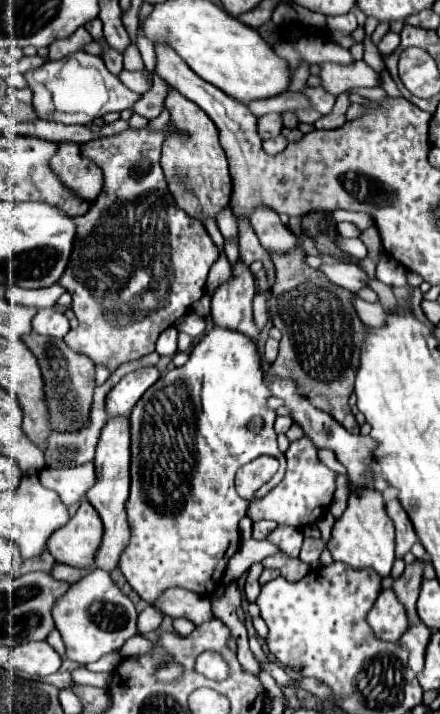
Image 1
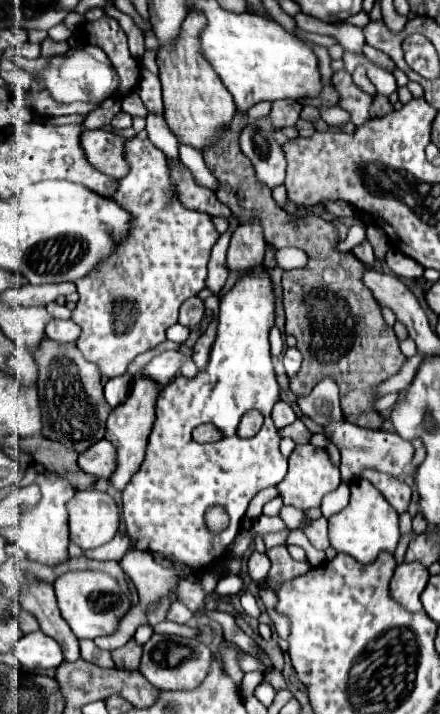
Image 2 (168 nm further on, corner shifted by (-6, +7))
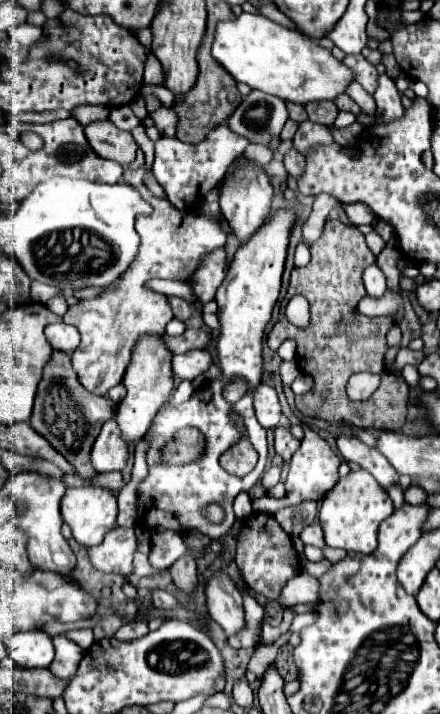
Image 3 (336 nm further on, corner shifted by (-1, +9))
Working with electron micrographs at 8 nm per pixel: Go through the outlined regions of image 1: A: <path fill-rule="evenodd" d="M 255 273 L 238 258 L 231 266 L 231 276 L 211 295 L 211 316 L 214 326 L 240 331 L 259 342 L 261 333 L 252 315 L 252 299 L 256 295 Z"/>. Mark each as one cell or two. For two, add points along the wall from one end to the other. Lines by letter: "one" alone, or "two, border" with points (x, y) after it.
A: one

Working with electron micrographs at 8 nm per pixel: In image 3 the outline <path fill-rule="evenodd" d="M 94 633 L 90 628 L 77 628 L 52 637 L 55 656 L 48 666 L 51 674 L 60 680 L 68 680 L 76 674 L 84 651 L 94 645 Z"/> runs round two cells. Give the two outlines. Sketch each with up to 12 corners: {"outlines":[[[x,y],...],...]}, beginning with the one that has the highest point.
{"outlines":[[[77,628],[63,632],[82,650],[94,645],[90,628]],[[55,635],[55,656],[48,669],[70,681],[84,650],[66,636]]]}

